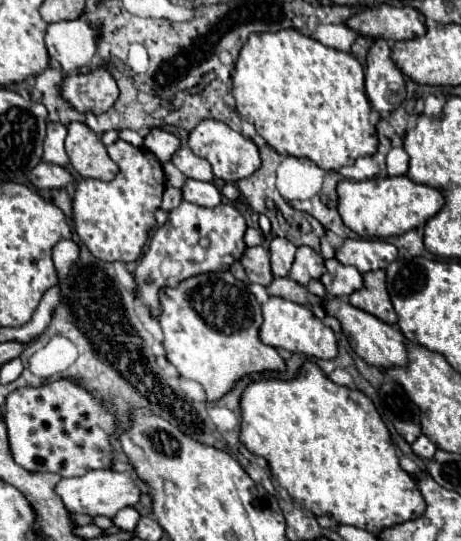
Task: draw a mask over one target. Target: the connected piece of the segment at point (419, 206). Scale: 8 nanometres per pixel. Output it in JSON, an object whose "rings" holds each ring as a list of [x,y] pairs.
{"rings":[[[401,175],[401,177],[373,177],[367,181],[339,181],[337,183],[337,211],[343,219],[343,223],[355,231],[359,237],[365,239],[385,239],[385,237],[395,237],[395,235],[403,235],[411,229],[417,229],[421,225],[425,225],[445,203],[443,195],[429,187],[429,185],[421,185],[421,183],[413,183],[409,177]]]}

